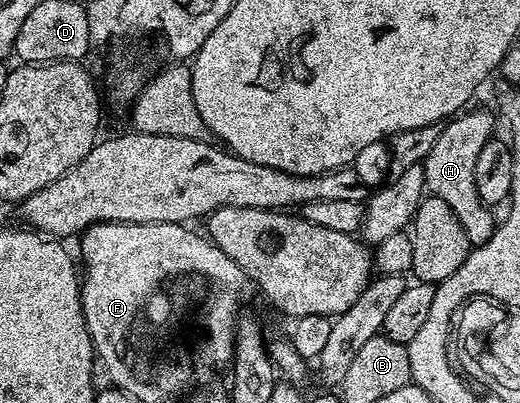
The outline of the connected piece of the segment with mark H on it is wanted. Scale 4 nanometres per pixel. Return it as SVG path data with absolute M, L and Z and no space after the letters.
M474 107L447 120L439 128L436 143L420 166L424 171L426 193L444 199L444 203L452 207L452 215L456 215L460 227L464 227L464 235L470 240L471 246L488 243L488 239L492 239L496 224L495 210L484 204L476 191L476 159L480 159L484 143L488 143L495 136L494 119L496 120L496 117L493 112L485 113L484 110Z

